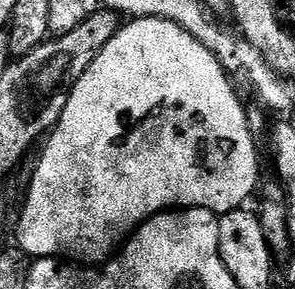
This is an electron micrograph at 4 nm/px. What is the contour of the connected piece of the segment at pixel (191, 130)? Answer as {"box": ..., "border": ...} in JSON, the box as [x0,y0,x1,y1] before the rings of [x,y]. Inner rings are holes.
{"box":[19,18,260,265],"border":[[[133,18],[121,26],[120,32],[111,39],[94,57],[90,69],[82,73],[82,77],[72,87],[70,97],[66,101],[66,109],[62,109],[62,117],[52,128],[43,144],[44,152],[36,163],[36,173],[32,184],[28,187],[28,200],[24,203],[24,212],[20,215],[19,250],[29,257],[63,257],[80,265],[99,265],[108,262],[117,254],[118,248],[141,227],[150,217],[160,215],[163,211],[197,207],[213,211],[217,217],[225,211],[243,208],[244,203],[256,191],[256,182],[260,179],[260,159],[256,156],[257,136],[252,134],[248,124],[248,112],[245,104],[240,104],[236,91],[232,88],[233,80],[226,74],[224,66],[186,29],[174,25],[174,21],[154,18]]]}

